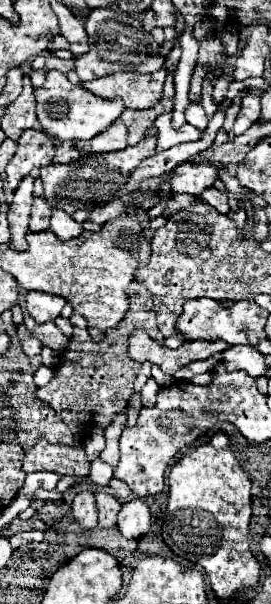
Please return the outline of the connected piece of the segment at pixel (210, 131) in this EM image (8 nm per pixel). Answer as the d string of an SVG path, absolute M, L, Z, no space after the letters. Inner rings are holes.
M218 111L210 123L208 123L208 129L204 131L202 139L200 141L192 141L192 143L180 143L180 145L174 145L166 151L160 151L160 153L154 153L152 157L144 159L140 163L140 167L136 167L136 171L128 177L128 191L136 191L138 183L148 179L148 177L156 177L156 175L162 175L162 173L168 173L172 171L176 165L188 161L192 155L198 155L202 153L204 149L208 149L212 143L214 143L214 137L216 137L216 131L218 127L222 127L224 123L224 113Z

